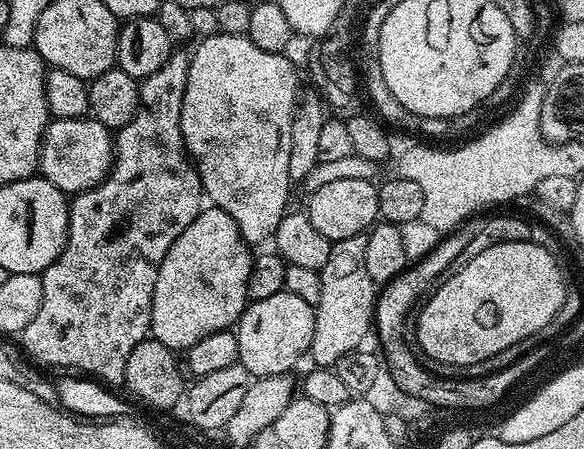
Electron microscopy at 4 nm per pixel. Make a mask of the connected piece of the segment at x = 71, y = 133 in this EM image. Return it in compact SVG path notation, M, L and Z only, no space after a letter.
M89 116L79 118L53 118L45 125L45 134L41 138L41 155L39 157L39 172L45 177L51 186L55 186L66 194L86 192L95 186L99 186L108 176L113 166L115 155L115 140L111 135L111 129L103 126L103 122L92 119Z

